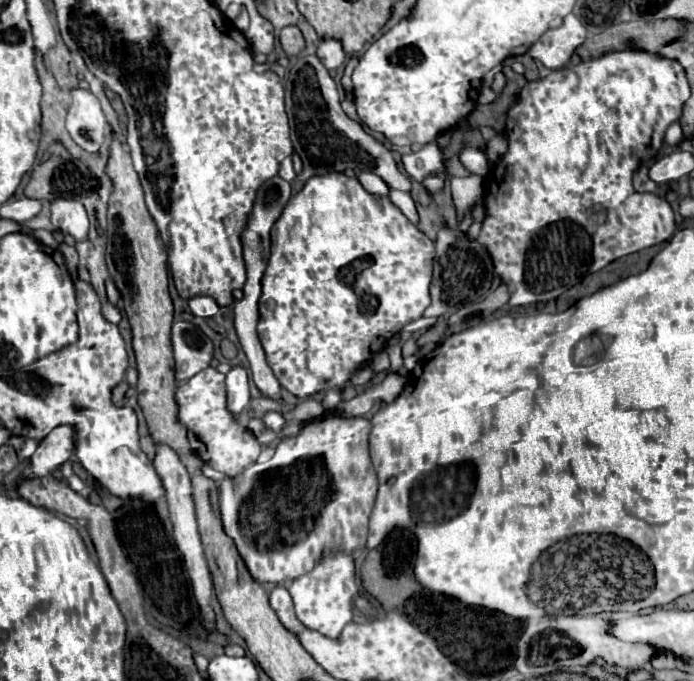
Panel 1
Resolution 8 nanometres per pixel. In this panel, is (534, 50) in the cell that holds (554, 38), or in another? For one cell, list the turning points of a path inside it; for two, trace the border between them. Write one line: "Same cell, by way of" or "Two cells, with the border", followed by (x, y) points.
Same cell, by way of (552, 51)

